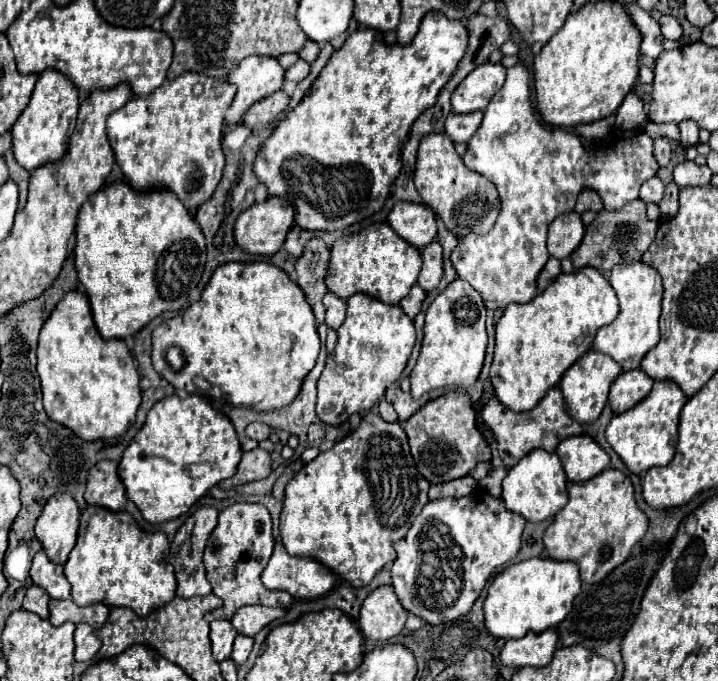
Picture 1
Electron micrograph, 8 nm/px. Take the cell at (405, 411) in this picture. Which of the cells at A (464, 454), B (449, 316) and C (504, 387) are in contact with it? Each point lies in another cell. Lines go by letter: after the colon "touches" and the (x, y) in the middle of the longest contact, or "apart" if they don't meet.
A: touches (415, 412)
B: touches (417, 398)
C: apart

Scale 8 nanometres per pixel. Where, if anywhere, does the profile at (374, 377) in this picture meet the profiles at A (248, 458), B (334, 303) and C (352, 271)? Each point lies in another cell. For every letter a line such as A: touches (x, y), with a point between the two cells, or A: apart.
A: apart
B: touches (345, 314)
C: touches (373, 297)

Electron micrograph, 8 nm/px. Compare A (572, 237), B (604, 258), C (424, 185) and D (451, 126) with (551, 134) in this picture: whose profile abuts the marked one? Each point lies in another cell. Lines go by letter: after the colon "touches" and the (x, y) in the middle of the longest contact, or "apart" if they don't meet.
A: touches (547, 230)
B: touches (620, 207)
C: touches (497, 193)
D: touches (478, 127)

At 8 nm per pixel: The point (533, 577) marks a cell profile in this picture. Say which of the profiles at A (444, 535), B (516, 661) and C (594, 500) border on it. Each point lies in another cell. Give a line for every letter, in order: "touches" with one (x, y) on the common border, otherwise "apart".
A: touches (501, 568)
B: touches (530, 631)
C: touches (569, 560)

